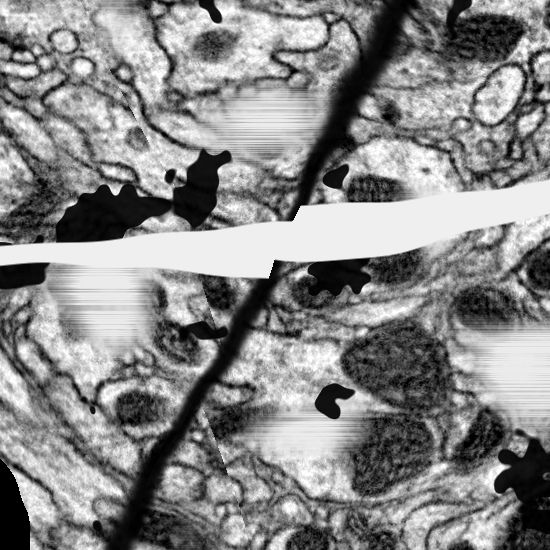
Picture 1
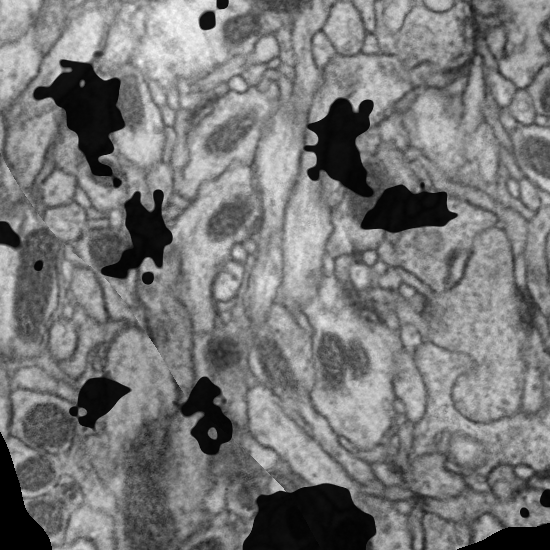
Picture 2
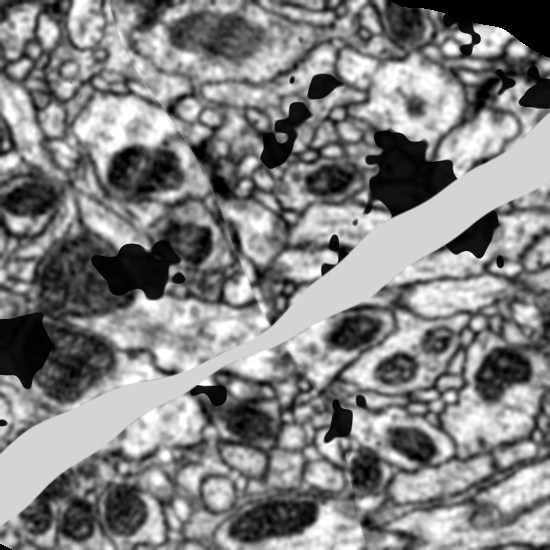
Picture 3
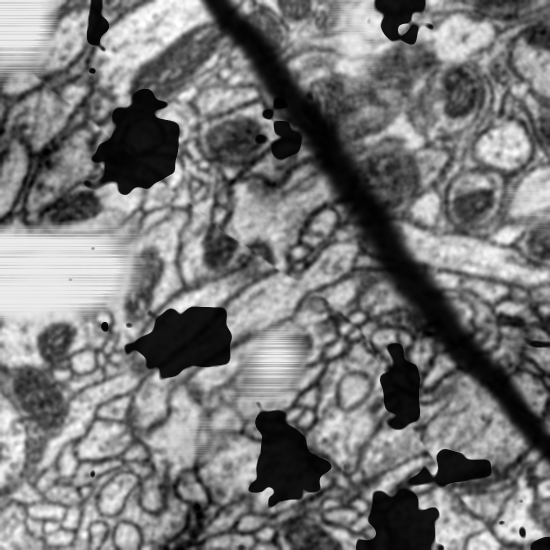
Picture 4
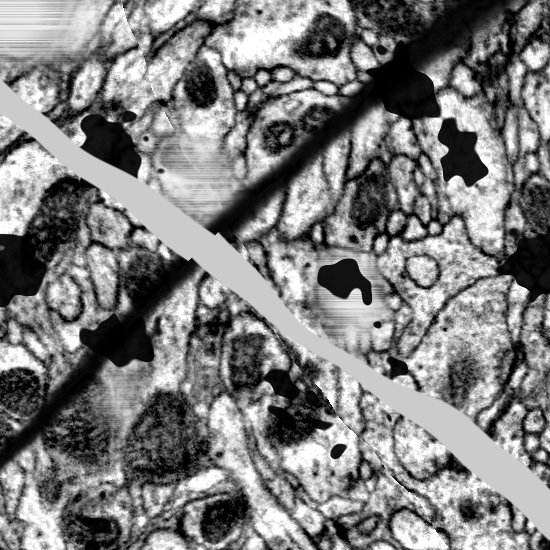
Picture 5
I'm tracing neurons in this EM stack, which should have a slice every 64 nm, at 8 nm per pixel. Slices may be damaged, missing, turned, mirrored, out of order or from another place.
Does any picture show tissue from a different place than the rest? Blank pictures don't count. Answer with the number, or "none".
none

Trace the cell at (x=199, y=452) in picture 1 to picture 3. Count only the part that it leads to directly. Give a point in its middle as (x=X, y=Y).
(x=292, y=436)

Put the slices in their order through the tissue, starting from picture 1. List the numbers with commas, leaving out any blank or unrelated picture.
1, 3, 5, 4, 2

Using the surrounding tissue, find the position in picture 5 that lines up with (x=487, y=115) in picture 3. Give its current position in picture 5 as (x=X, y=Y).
(x=466, y=56)

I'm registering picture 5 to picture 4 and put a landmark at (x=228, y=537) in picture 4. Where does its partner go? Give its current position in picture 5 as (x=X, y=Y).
(x=519, y=116)

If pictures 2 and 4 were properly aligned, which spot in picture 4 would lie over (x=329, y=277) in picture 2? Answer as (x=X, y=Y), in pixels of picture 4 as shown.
(x=374, y=310)

